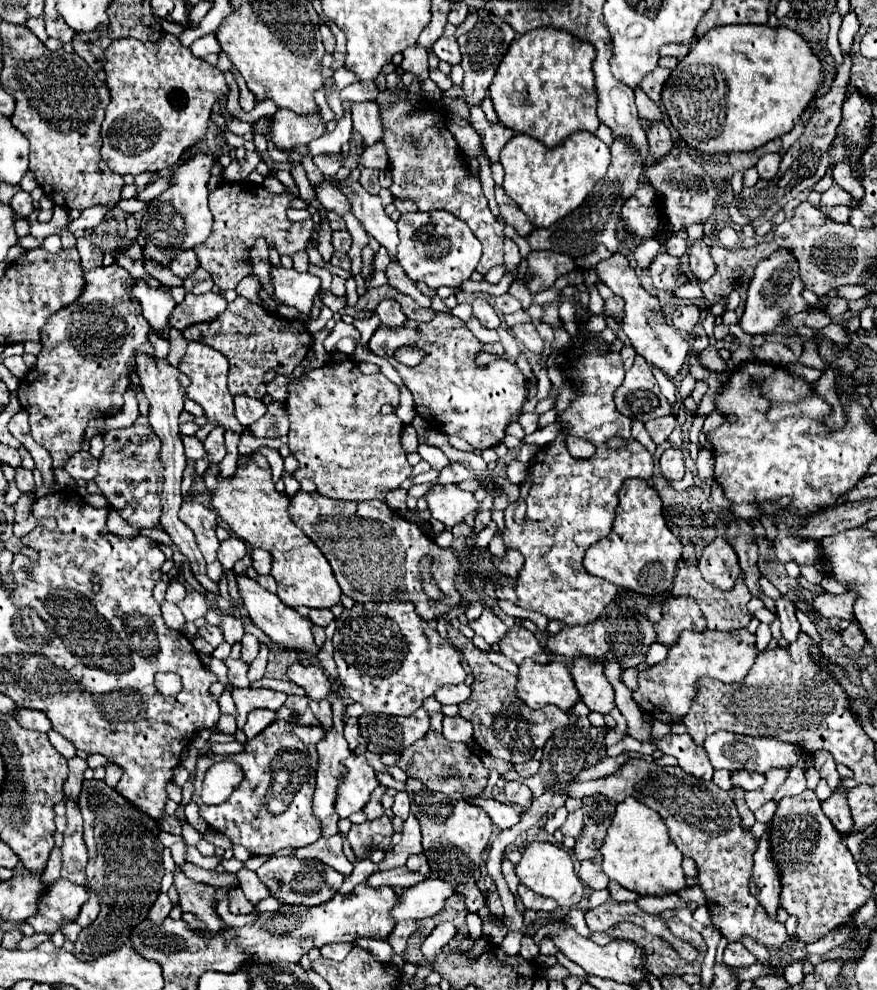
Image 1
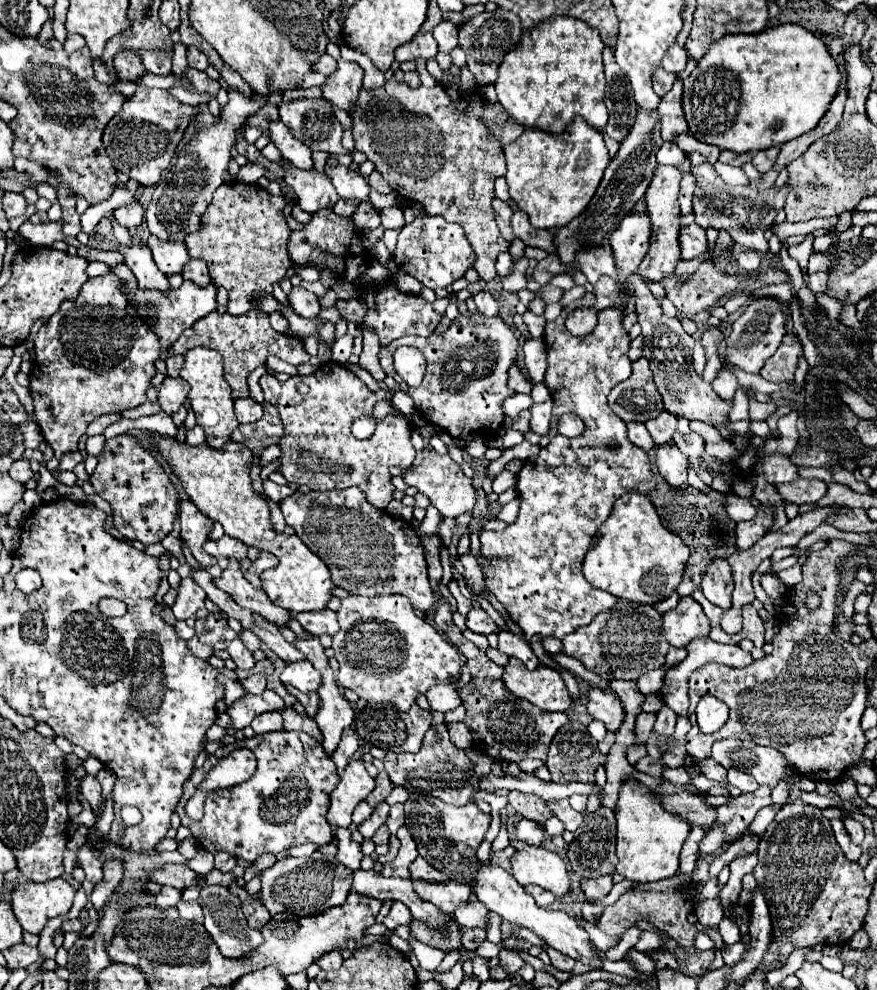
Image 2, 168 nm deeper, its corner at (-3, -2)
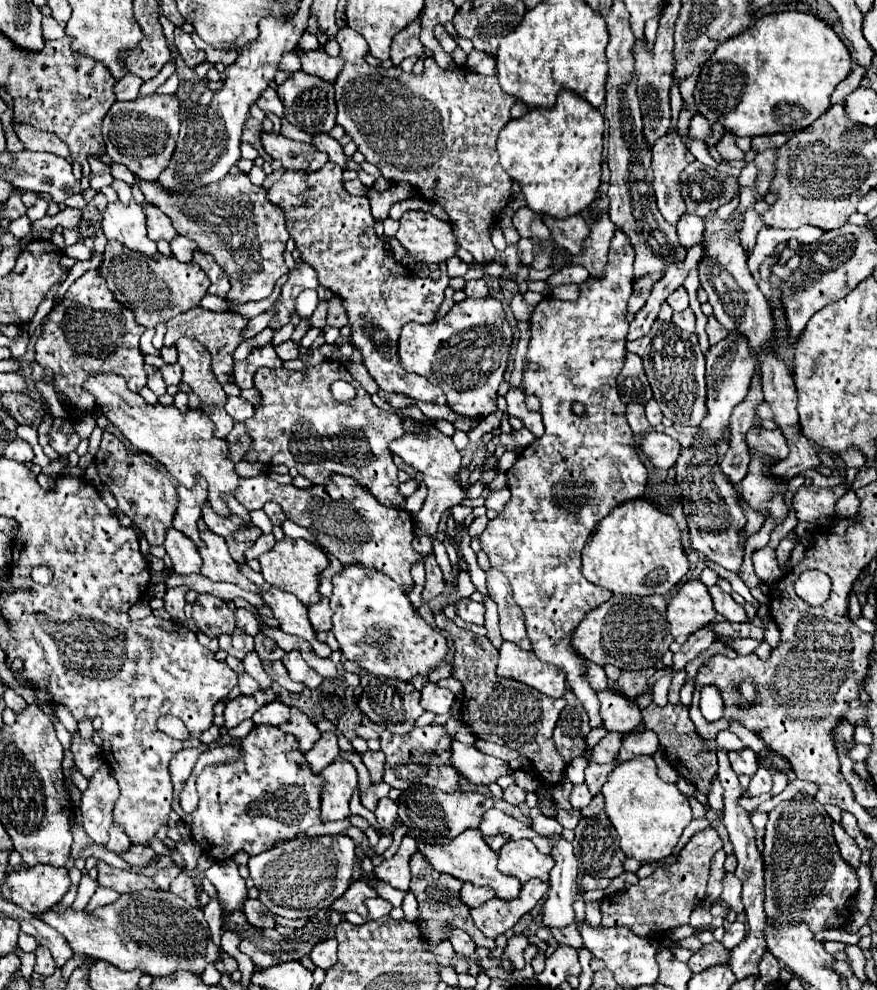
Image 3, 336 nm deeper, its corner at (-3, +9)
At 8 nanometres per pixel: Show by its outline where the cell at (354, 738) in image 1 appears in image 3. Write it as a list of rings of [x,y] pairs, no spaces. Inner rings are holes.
[[[322,733],[320,741],[306,753],[308,763],[312,765],[314,773],[320,773],[324,767],[328,767],[336,757],[340,755],[338,747],[338,735],[336,733]]]

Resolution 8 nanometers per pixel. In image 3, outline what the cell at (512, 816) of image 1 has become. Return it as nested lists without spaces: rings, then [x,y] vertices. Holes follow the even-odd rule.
[[[548,835],[544,839],[552,843],[552,855],[556,859],[548,881],[550,891],[544,903],[544,923],[546,927],[566,927],[574,921],[572,903],[580,899],[576,895],[578,861],[574,857],[572,843],[568,843],[562,835]]]

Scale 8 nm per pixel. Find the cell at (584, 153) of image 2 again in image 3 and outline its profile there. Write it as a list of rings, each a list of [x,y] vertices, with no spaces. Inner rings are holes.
[[[560,91],[558,101],[552,109],[530,109],[524,117],[512,119],[498,135],[498,155],[502,169],[520,183],[526,203],[532,211],[552,217],[568,217],[586,209],[600,187],[600,165],[602,165],[602,135],[604,117],[588,101],[572,91]]]

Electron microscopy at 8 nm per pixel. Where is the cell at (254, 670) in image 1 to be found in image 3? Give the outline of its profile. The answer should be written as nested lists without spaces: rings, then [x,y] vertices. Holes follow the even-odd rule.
[[[242,673],[238,677],[238,689],[244,693],[244,695],[252,695],[256,689],[258,689],[258,681],[252,679],[248,673]]]

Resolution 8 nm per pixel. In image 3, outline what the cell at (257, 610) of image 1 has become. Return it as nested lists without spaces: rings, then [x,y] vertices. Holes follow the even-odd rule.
[[[202,531],[200,537],[204,539],[204,549],[198,549],[200,557],[204,559],[202,569],[200,569],[200,573],[204,577],[208,577],[212,581],[236,583],[242,589],[248,589],[252,593],[260,593],[260,589],[240,573],[240,567],[230,557],[228,545],[222,537],[218,537],[214,533],[208,533],[208,531]]]

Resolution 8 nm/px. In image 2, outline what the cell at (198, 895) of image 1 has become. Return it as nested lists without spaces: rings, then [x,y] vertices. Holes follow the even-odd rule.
[[[210,886],[210,896],[204,896],[204,892],[202,892],[198,904],[202,906],[202,910],[204,910],[204,904],[216,904],[216,908],[212,908],[212,906],[206,908],[208,912],[206,912],[203,925],[207,932],[210,932],[210,936],[214,938],[214,942],[218,944],[222,956],[236,958],[236,960],[246,958],[246,956],[250,956],[250,952],[254,952],[264,942],[264,938],[258,930],[248,928],[246,916],[242,914],[242,908],[240,908],[240,900],[236,896],[232,896],[224,886]]]

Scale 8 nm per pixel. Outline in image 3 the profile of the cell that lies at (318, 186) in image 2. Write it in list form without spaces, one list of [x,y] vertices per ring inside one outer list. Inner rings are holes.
[[[262,133],[262,145],[264,151],[282,163],[284,169],[296,169],[296,171],[316,171],[322,169],[328,163],[328,155],[314,149],[308,143],[292,141],[282,137],[280,133]]]

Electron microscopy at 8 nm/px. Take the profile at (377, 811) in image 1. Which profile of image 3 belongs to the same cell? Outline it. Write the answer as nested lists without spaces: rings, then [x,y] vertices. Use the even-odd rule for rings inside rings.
[[[366,751],[366,753],[362,753],[362,761],[370,771],[372,783],[380,783],[382,775],[384,775],[384,753],[382,751],[378,751],[378,753]]]

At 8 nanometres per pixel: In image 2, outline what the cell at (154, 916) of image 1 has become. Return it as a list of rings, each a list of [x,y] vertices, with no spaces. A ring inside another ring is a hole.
[[[162,886],[160,892],[158,892],[156,898],[154,898],[154,904],[156,904],[158,908],[170,908],[170,906],[176,906],[180,898],[182,898],[182,890],[176,890],[176,888],[172,888],[172,886],[168,886],[168,888]]]

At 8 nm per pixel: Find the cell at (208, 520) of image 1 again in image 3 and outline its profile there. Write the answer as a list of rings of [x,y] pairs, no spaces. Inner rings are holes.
[[[200,479],[194,489],[186,489],[184,485],[178,485],[178,509],[174,515],[174,529],[182,531],[188,539],[192,539],[196,543],[196,547],[200,549],[204,545],[204,541],[200,539],[200,531],[196,527],[198,519],[202,517],[202,507],[204,503],[208,503],[208,491],[206,491],[206,483],[204,479]]]

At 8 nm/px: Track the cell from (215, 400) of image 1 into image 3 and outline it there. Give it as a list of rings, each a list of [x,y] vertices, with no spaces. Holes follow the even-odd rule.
[[[182,337],[178,343],[178,363],[182,365],[182,381],[190,385],[190,389],[200,397],[200,409],[208,413],[208,417],[216,425],[216,437],[226,437],[232,431],[234,419],[226,413],[224,401],[226,393],[212,373],[212,355],[200,341]]]

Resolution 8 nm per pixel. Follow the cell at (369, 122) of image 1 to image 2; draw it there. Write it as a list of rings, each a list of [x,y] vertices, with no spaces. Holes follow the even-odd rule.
[[[340,60],[338,70],[330,74],[326,82],[320,86],[322,96],[330,100],[334,106],[348,110],[356,102],[356,96],[362,88],[362,76],[364,76],[364,70],[358,64]]]

